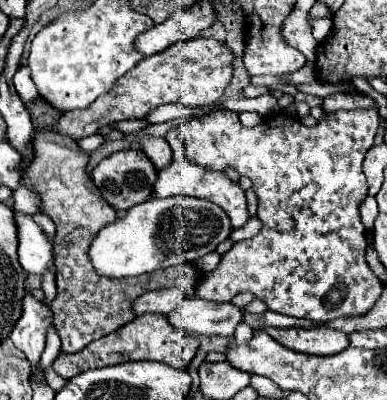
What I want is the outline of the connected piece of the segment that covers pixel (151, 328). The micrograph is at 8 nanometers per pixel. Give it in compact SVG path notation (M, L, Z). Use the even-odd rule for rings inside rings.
M148 313L148 315L138 315L134 321L126 323L118 331L86 345L84 349L80 349L74 355L68 355L68 353L58 355L58 359L54 361L52 367L64 379L72 379L74 375L88 371L88 369L106 367L106 365L114 365L114 363L126 363L126 361L142 361L142 359L160 361L160 363L172 365L176 369L186 369L190 365L192 357L196 355L196 349L198 349L196 337L188 335L186 331L178 329L176 325L170 325L168 317L164 317L160 313Z

